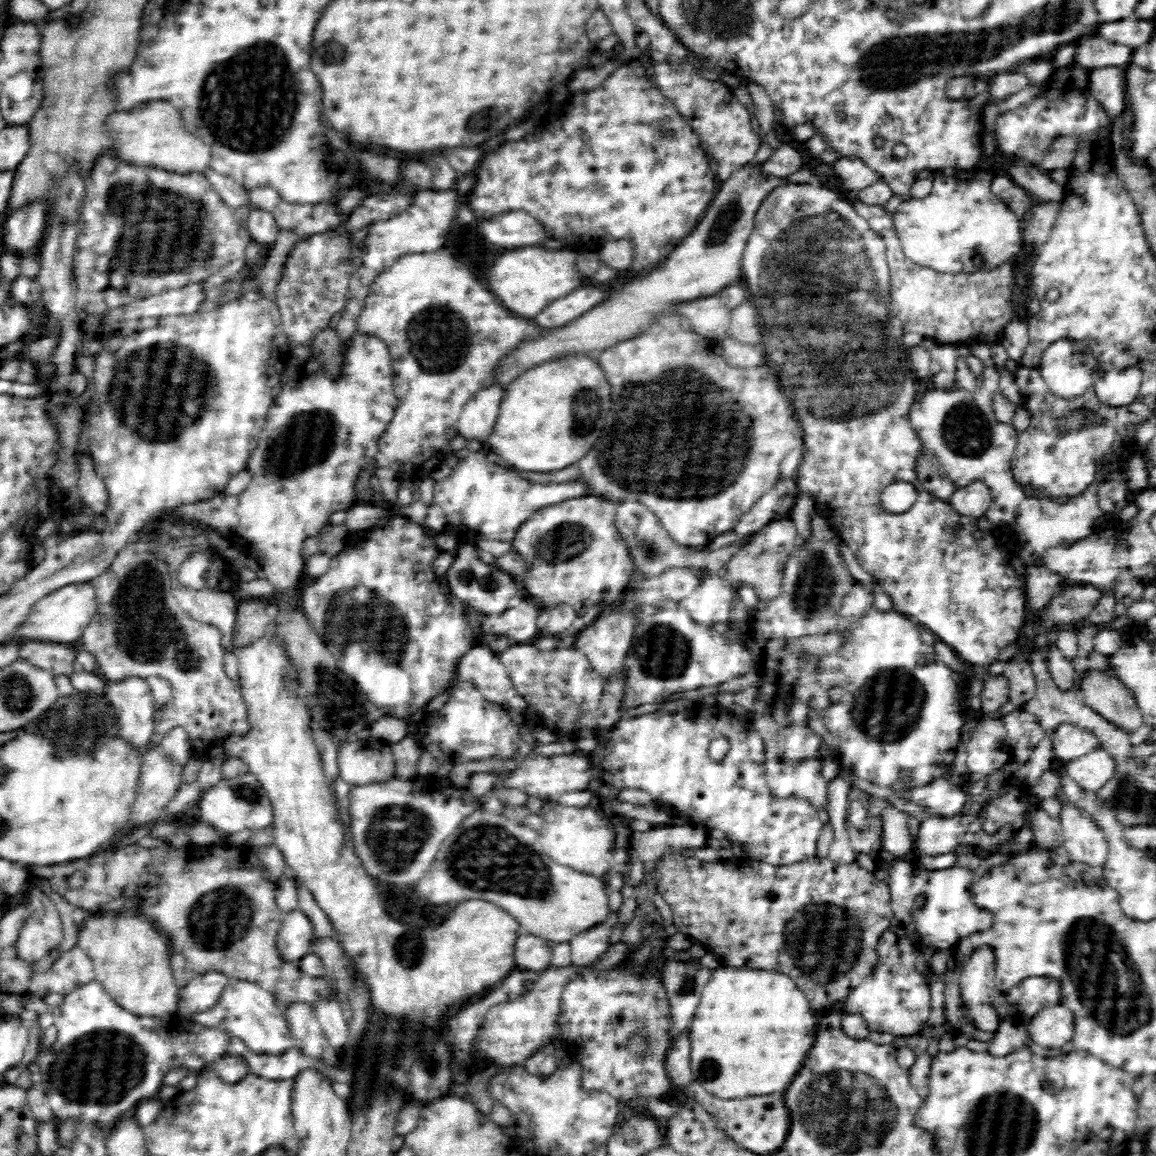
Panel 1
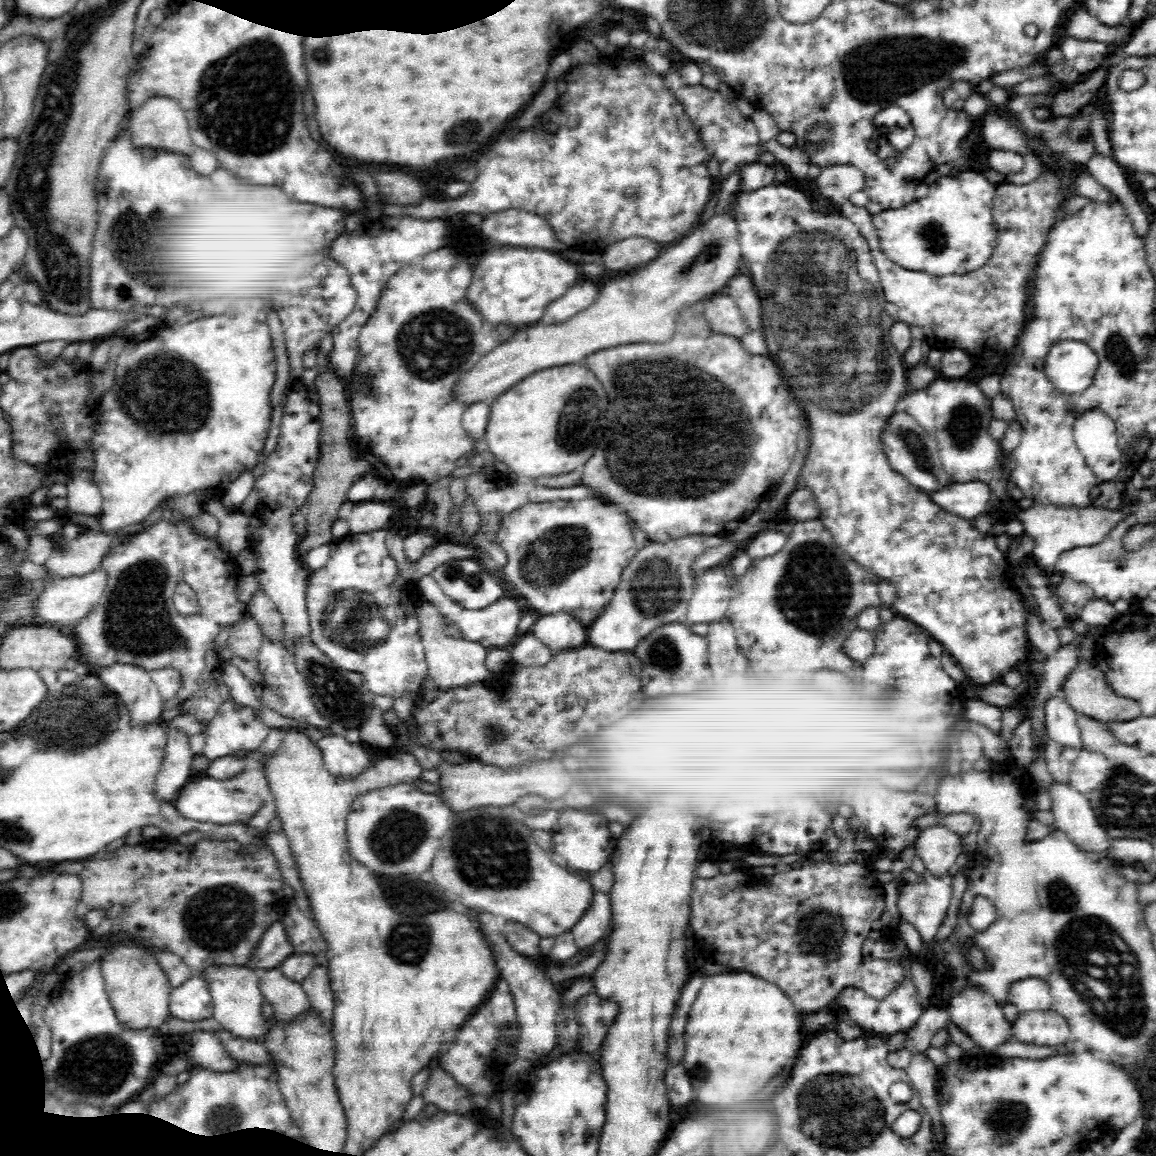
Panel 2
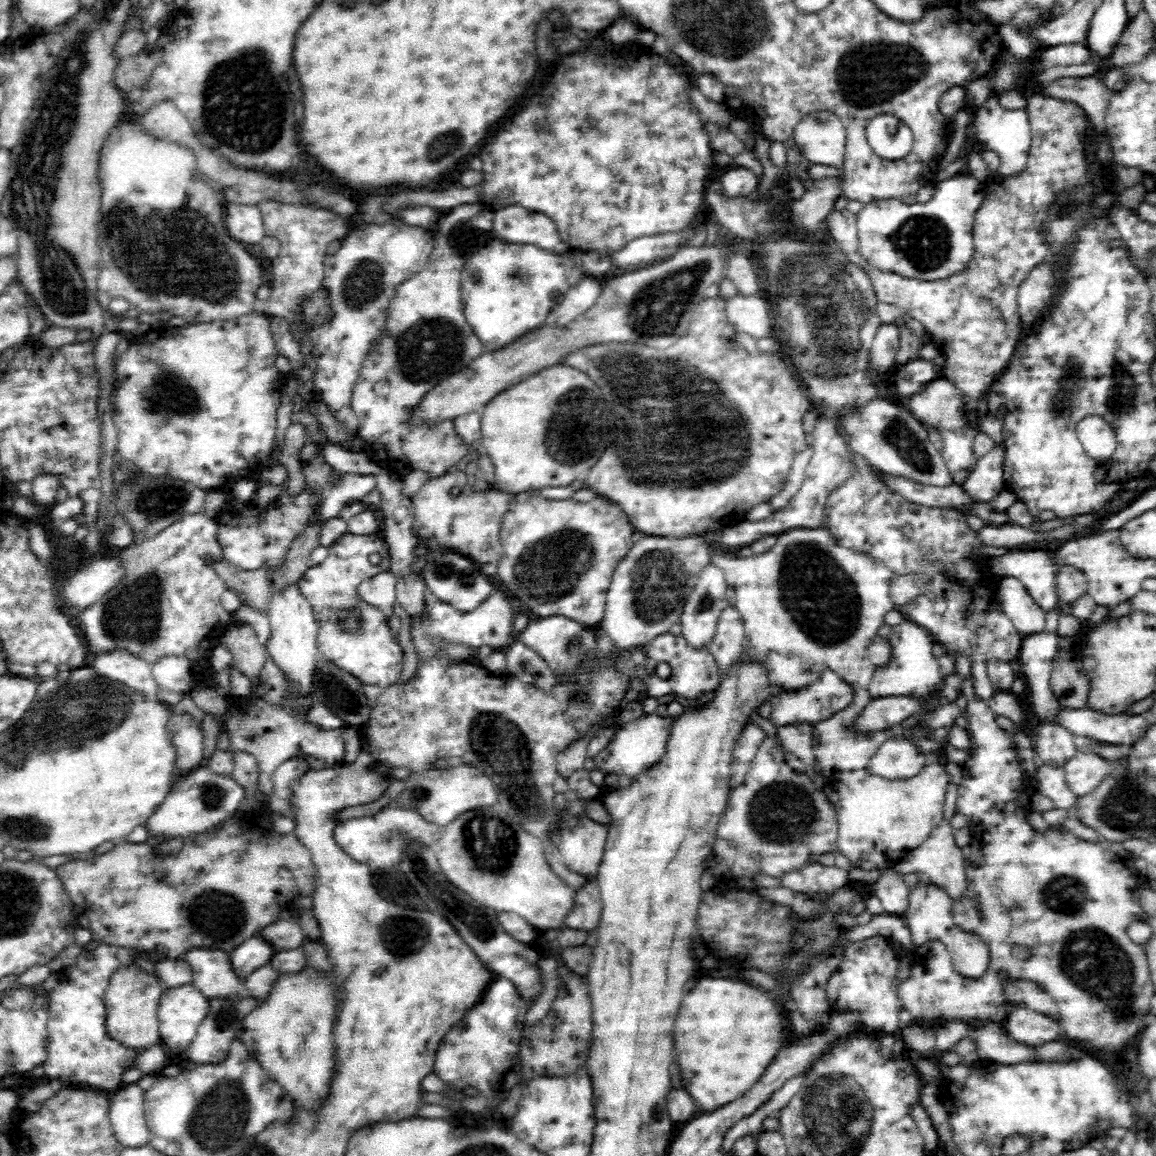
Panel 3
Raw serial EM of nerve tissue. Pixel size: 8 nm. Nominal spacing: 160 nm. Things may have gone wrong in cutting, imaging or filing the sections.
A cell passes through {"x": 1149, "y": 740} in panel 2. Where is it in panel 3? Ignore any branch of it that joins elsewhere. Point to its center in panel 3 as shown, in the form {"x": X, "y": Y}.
{"x": 1113, "y": 730}

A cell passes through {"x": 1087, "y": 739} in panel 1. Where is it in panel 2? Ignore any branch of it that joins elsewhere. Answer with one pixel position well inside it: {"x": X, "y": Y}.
{"x": 1061, "y": 723}

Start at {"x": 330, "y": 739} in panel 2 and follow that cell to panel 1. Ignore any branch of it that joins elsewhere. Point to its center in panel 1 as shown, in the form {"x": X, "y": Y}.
{"x": 369, "y": 762}

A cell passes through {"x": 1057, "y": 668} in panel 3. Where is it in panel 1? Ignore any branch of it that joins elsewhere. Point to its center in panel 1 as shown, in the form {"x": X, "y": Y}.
{"x": 1101, "y": 692}

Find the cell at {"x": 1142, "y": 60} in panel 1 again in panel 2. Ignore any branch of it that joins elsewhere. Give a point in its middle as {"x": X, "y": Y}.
{"x": 1151, "y": 40}

